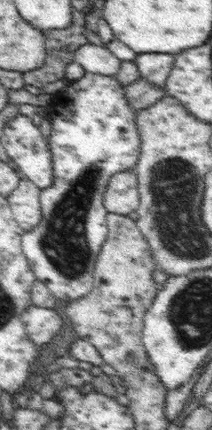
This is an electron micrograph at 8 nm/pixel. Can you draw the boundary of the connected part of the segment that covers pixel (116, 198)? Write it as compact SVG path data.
M135 170L110 177L103 193L104 207L109 214L128 215L139 207L139 192Z

